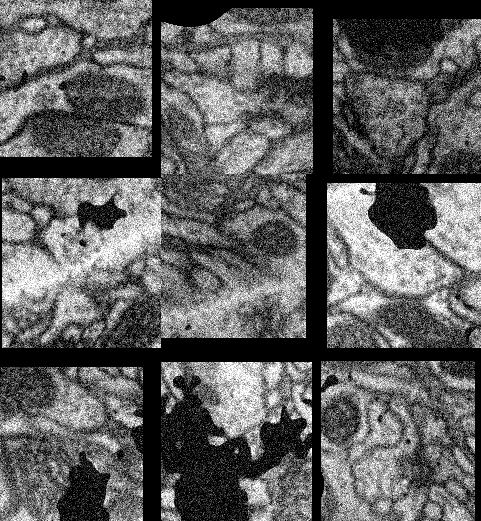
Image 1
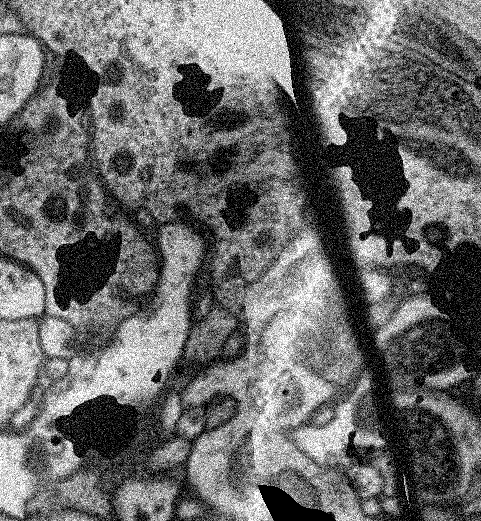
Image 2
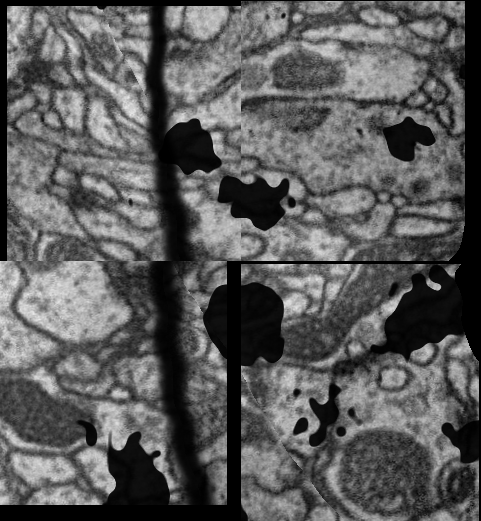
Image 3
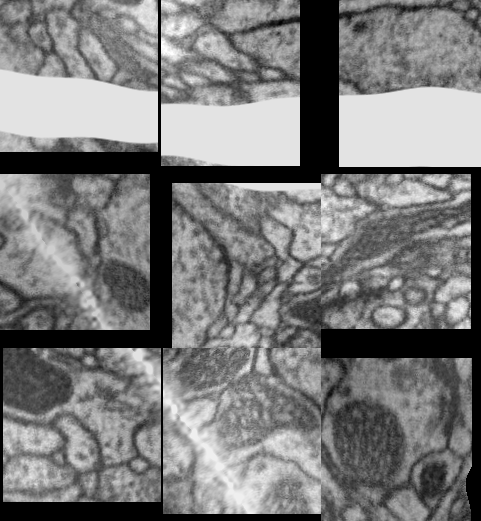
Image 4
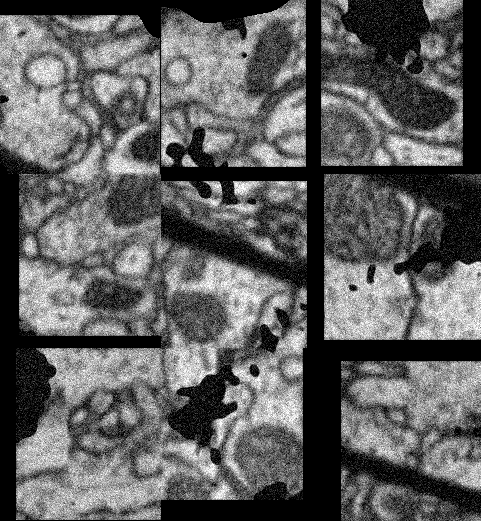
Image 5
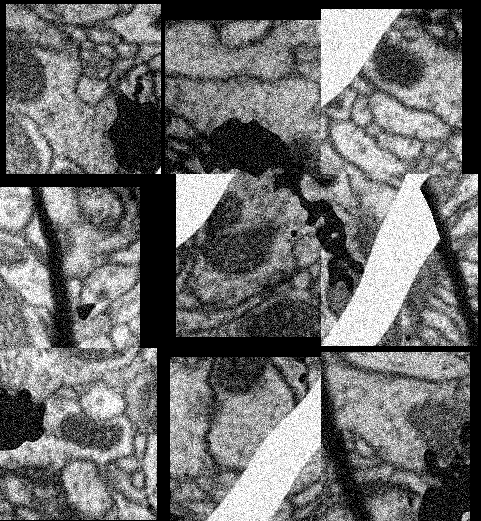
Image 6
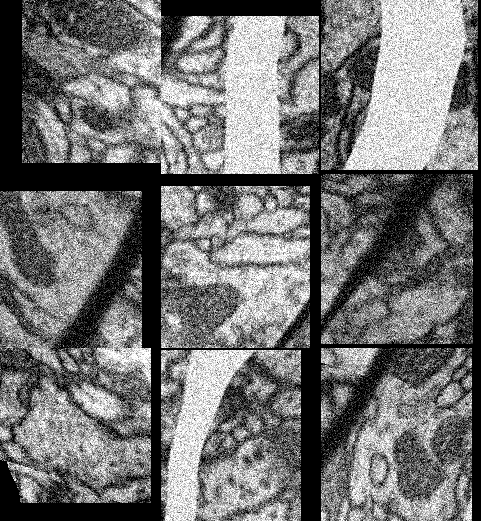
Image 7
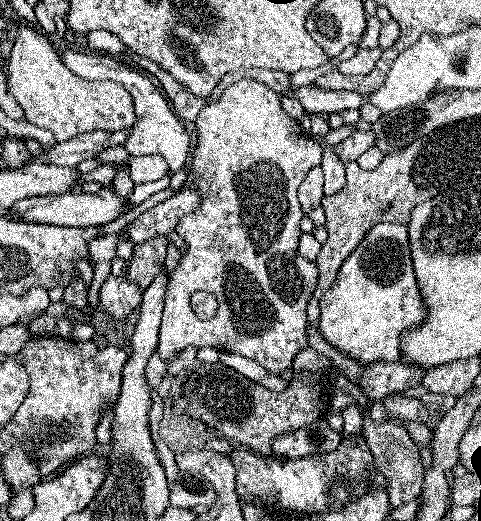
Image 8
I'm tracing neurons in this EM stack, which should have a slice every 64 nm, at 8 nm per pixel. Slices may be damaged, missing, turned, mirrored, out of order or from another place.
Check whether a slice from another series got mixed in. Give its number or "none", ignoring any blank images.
2

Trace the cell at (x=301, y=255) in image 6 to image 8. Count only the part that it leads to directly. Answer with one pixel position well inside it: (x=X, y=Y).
(x=204, y=305)

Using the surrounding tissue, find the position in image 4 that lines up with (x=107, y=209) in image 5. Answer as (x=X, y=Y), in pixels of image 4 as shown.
(x=172, y=380)

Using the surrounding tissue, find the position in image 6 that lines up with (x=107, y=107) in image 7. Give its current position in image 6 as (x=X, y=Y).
(x=103, y=424)

